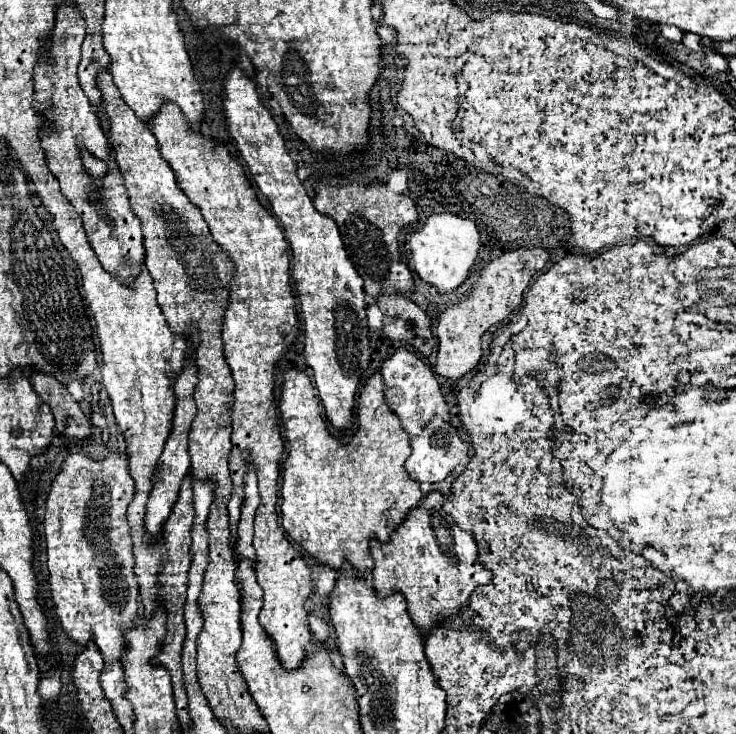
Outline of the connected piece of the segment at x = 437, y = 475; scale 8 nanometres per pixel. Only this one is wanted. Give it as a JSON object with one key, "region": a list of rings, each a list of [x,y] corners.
{"region":[[[436,417],[424,433],[412,437],[412,455],[406,461],[406,471],[410,479],[418,483],[440,483],[450,473],[460,474],[465,470],[470,459],[468,452],[468,445],[458,437],[458,431],[450,423],[444,423],[440,417]]]}

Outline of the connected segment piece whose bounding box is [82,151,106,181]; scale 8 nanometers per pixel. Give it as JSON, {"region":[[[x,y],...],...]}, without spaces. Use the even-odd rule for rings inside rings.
{"region":[[[88,151],[82,153],[82,159],[84,159],[84,165],[86,165],[86,169],[88,169],[88,173],[92,175],[94,181],[100,181],[106,175],[106,165],[100,159],[92,157]]]}

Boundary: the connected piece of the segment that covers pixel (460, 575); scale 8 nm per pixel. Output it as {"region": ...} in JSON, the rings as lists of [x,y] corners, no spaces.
{"region":[[[438,491],[428,493],[422,499],[422,505],[418,509],[412,509],[406,521],[392,533],[392,539],[388,543],[372,541],[370,553],[374,557],[374,589],[378,591],[378,597],[388,597],[390,593],[400,593],[406,599],[406,607],[410,611],[410,619],[418,627],[420,635],[426,639],[426,635],[442,623],[442,619],[450,619],[460,613],[462,607],[470,605],[470,595],[478,585],[488,585],[492,581],[492,571],[486,569],[478,561],[478,547],[474,543],[474,537],[470,531],[462,531],[450,515],[442,509],[442,495]]]}

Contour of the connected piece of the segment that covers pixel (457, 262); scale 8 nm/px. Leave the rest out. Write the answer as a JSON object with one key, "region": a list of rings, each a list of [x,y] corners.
{"region":[[[452,213],[430,215],[426,223],[412,231],[406,241],[406,257],[414,267],[418,277],[428,285],[436,287],[440,295],[456,291],[470,275],[472,265],[476,263],[476,255],[480,249],[480,233],[470,219],[462,219]]]}

